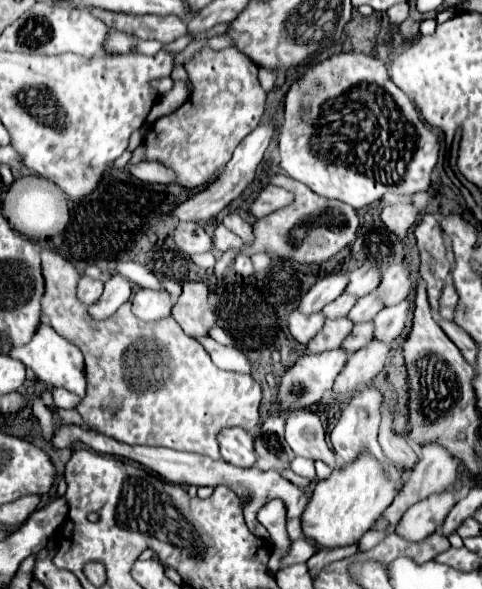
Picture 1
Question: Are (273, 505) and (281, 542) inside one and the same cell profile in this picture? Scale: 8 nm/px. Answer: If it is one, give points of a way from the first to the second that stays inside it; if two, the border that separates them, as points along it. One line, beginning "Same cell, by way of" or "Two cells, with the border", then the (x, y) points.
Same cell, by way of (281, 524)

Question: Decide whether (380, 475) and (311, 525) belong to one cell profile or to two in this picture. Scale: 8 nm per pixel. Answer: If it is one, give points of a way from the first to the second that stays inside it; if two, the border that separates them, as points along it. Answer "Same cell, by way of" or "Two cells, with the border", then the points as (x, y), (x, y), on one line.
Same cell, by way of (322, 515)

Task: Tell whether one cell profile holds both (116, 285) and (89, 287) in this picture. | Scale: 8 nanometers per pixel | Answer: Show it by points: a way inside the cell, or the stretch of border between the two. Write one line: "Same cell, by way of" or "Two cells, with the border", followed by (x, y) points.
Two cells, with the border (86, 306), (96, 302), (96, 300), (98, 300), (98, 298), (100, 298), (100, 296), (102, 295), (105, 282), (104, 278)

